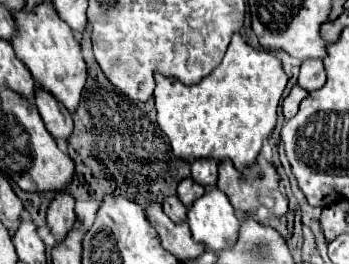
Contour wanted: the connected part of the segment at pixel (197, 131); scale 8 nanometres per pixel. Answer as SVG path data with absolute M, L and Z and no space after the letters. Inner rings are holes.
M239 33L233 35L229 49L223 57L223 63L209 73L207 77L203 77L199 83L195 85L181 85L179 81L173 81L169 77L161 77L157 73L155 77L157 85L155 85L155 107L157 107L157 125L159 129L169 137L171 149L179 159L215 159L215 161L223 161L223 159L231 159L233 165L237 169L249 169L265 139L271 137L275 123L277 123L277 105L279 99L285 91L287 85L287 75L281 67L281 61L265 49L253 49L249 47L243 37Z

